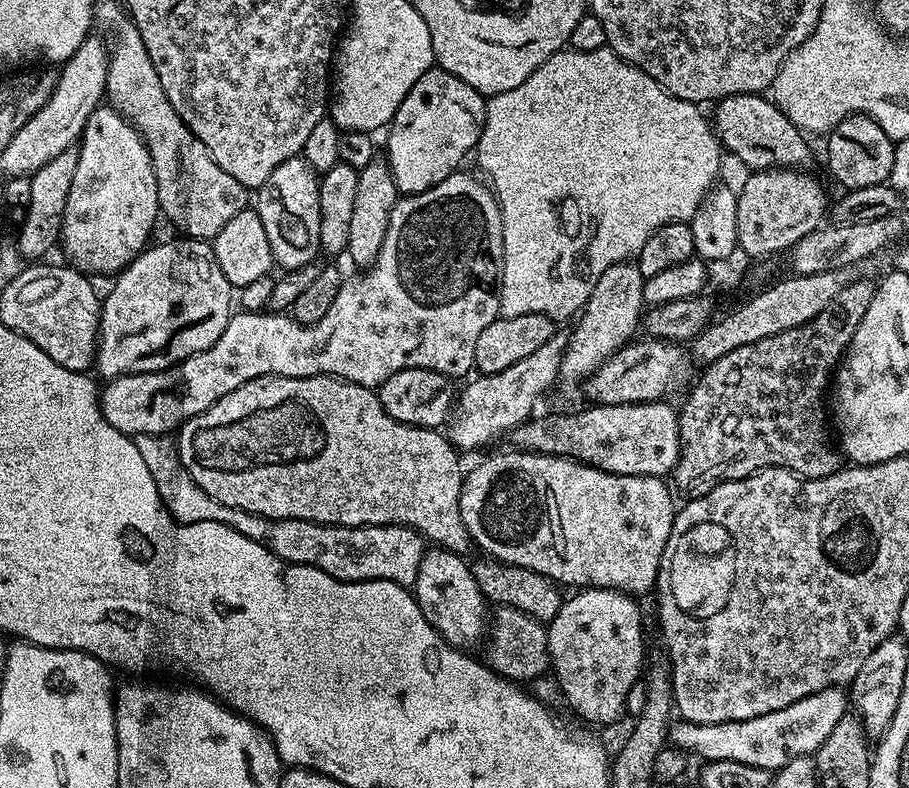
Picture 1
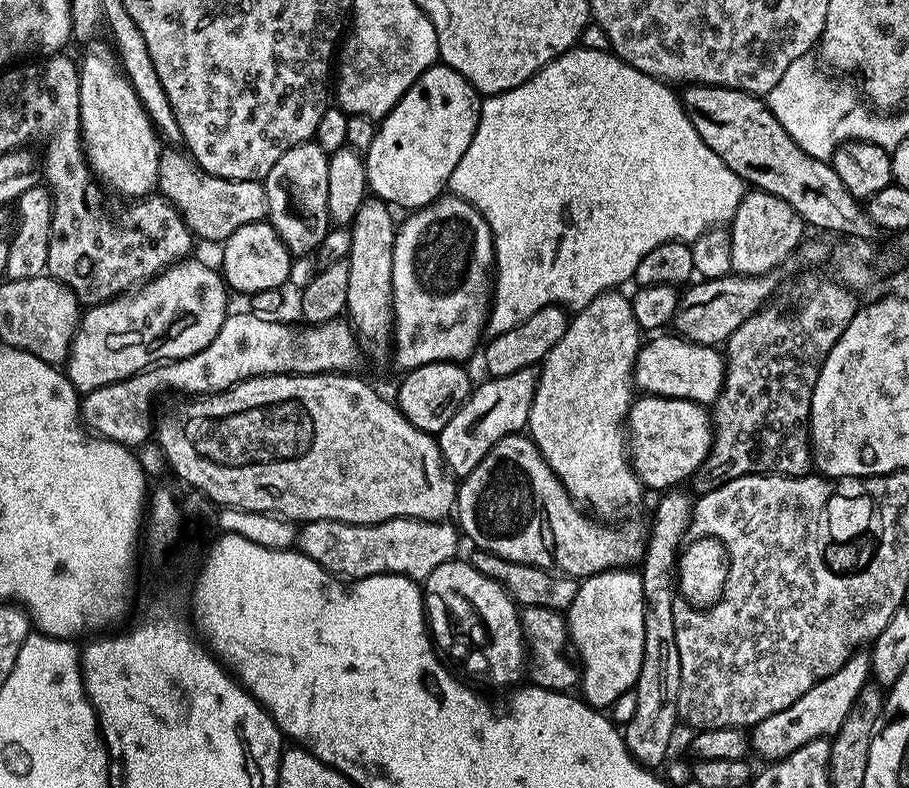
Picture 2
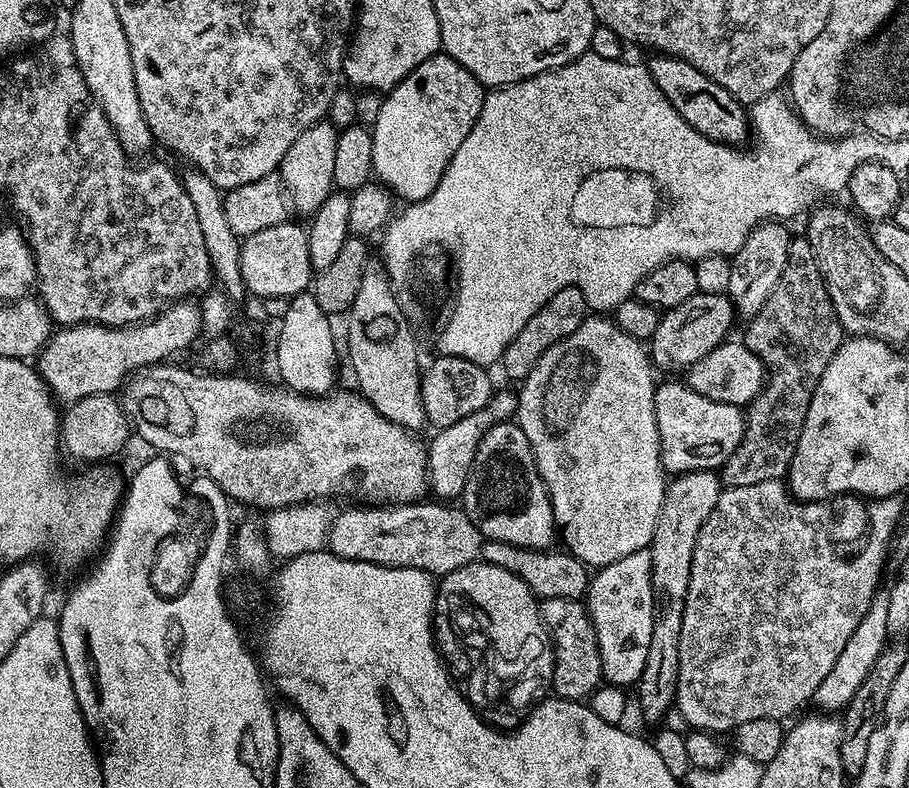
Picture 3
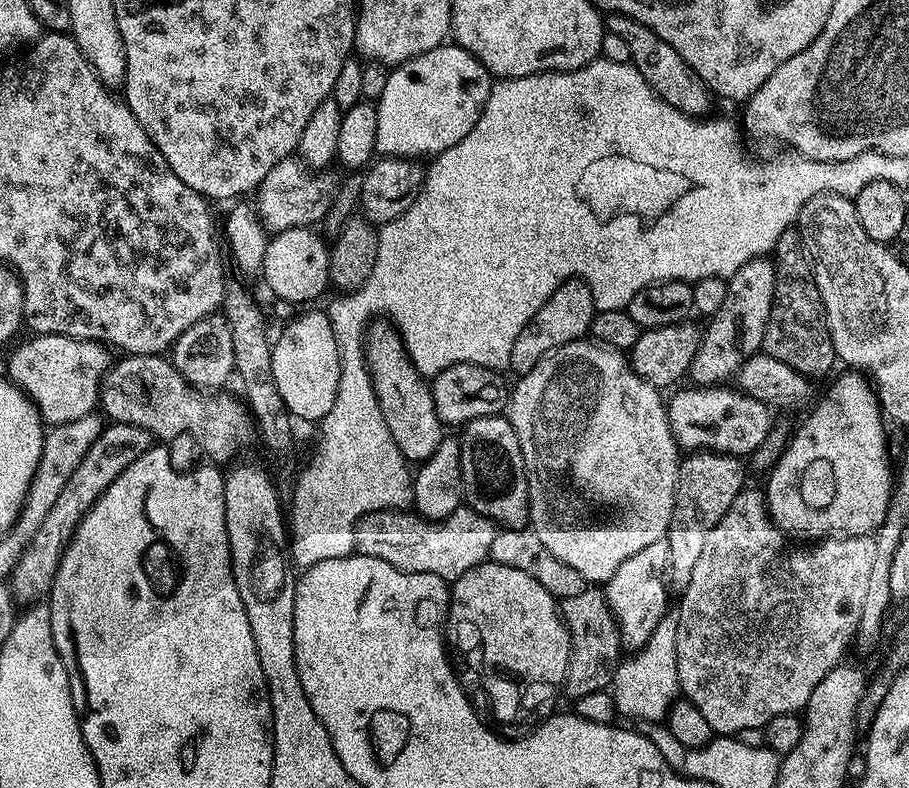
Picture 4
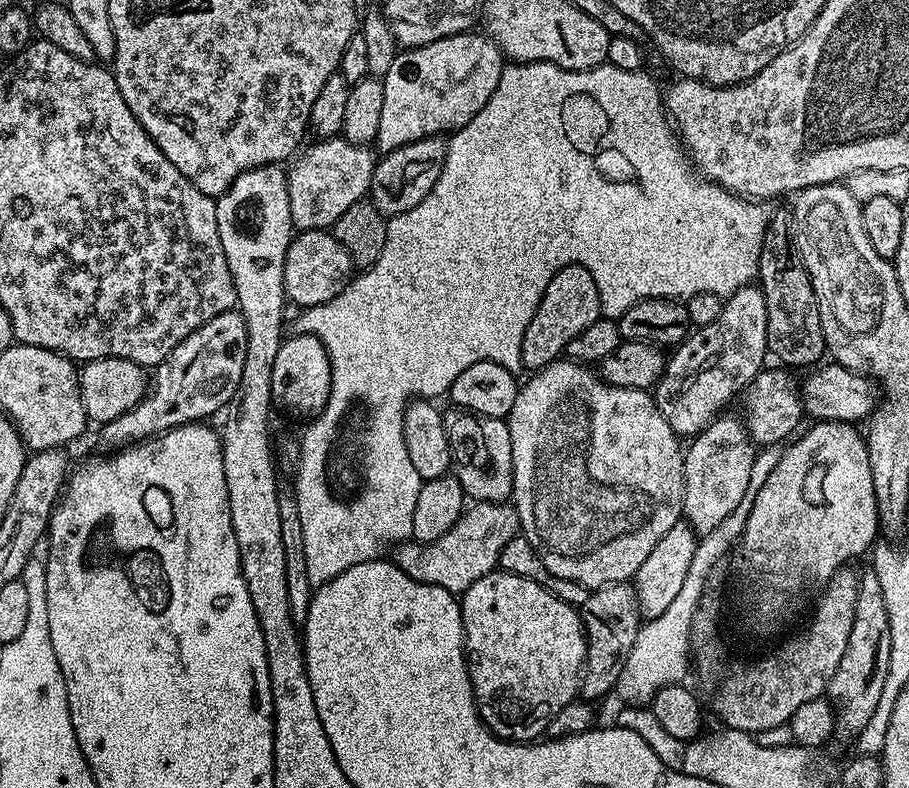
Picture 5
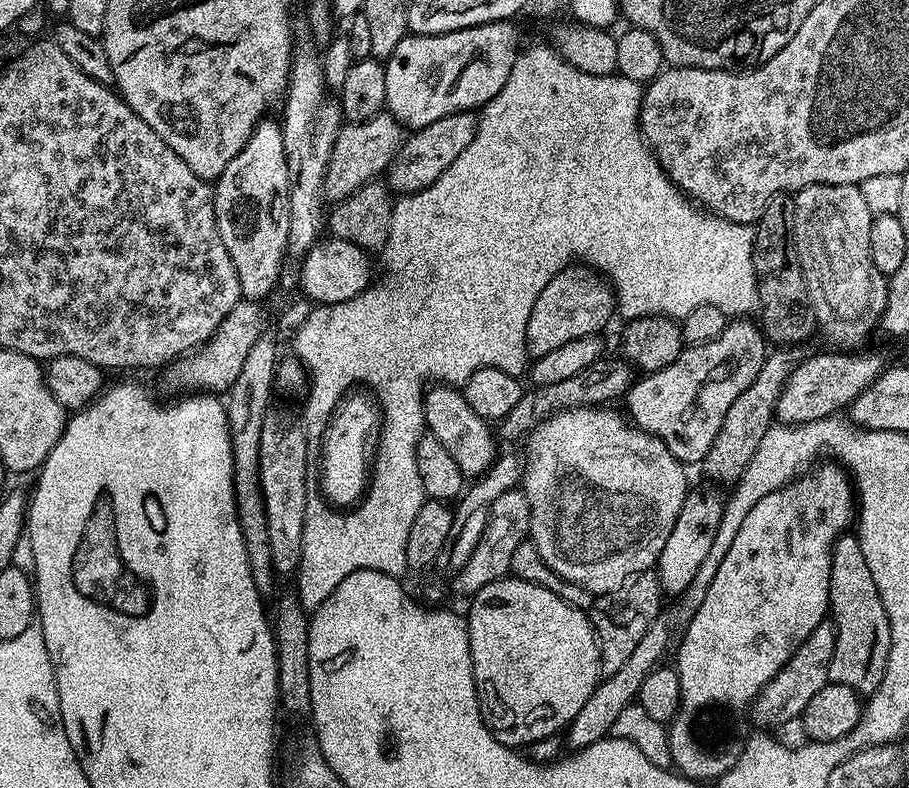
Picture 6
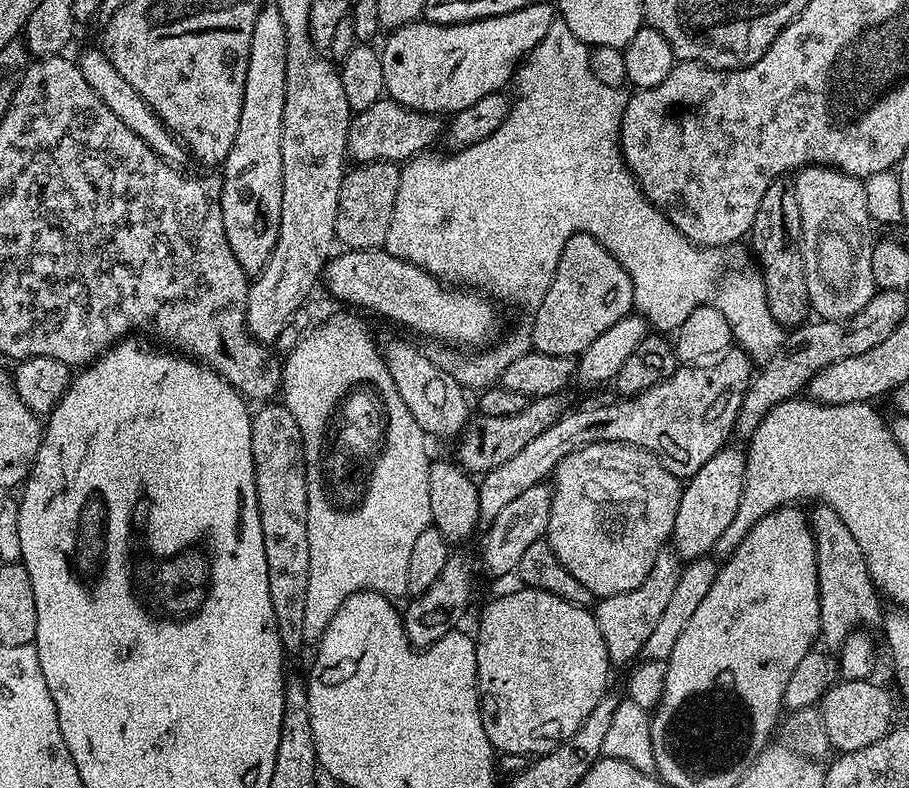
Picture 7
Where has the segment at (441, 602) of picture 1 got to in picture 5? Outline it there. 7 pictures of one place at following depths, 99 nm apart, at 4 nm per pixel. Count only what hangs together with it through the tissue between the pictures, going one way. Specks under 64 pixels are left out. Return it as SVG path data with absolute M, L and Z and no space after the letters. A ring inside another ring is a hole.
M503 570L478 578L474 586L462 593L459 601L464 623L468 677L472 680L472 694L476 698L481 720L502 740L535 741L547 729L554 714L561 712L571 700L577 699L580 691L588 643L579 611L573 605L559 600L538 582Z

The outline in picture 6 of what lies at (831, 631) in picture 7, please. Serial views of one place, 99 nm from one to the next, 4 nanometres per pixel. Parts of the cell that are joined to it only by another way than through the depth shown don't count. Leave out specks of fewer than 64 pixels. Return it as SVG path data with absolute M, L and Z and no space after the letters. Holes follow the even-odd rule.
M855 535L840 536L832 547L828 602L830 620L836 630L834 658L828 667L829 681L852 687L859 694L876 692L886 674L892 645L890 622L882 606L878 586L874 586L870 566L866 566L866 554L862 554L862 546Z

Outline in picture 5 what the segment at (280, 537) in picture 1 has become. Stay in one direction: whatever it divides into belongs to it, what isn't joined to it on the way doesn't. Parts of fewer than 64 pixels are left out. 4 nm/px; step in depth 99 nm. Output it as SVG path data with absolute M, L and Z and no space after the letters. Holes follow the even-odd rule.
M472 502L464 513L450 526L442 538L429 544L401 542L395 545L394 563L410 578L423 584L442 586L453 594L462 594L478 578L497 571L502 550L520 532L520 519L511 503Z

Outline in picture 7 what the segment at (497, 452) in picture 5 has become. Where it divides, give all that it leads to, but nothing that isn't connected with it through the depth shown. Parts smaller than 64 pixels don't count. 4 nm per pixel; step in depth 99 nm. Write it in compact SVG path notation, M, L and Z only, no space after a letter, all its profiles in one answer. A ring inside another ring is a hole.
M392 340L388 345L383 345L382 355L390 370L390 378L394 378L400 400L406 402L406 410L410 410L410 414L414 414L414 422L418 422L420 429L429 437L441 436L444 440L450 439L451 436L452 439L459 437L470 419L468 400L464 397L467 395L465 389L460 387L460 383L445 368L438 367L431 355L423 356L414 345L407 344L404 340Z

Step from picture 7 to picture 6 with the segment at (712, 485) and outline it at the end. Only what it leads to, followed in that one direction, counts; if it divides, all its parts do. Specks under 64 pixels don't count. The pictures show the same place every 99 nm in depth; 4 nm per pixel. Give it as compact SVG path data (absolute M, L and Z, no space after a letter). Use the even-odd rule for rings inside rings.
M689 491L688 497L682 502L682 510L674 522L674 530L670 530L670 538L666 538L666 546L658 558L658 569L660 568L658 584L665 593L688 592L691 589L698 568L705 561L706 554L713 545L719 520L723 516L724 505L722 496L720 500L716 492Z

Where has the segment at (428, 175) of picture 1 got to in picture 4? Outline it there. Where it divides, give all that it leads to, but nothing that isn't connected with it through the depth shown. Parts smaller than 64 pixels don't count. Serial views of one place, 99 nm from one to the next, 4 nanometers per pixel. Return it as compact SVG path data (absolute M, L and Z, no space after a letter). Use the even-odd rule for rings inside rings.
M455 42L439 44L434 50L426 50L404 64L395 65L386 78L386 90L382 90L379 100L375 101L378 110L377 149L385 157L434 158L450 150L450 146L458 146L458 142L474 130L486 106L486 98L490 98L493 83L494 78L486 66Z

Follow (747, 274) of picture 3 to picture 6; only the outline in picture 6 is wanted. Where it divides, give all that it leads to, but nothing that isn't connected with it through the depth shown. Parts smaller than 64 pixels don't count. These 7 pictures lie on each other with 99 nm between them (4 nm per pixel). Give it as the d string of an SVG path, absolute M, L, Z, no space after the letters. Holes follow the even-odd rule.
M748 318L733 319L718 338L685 347L670 366L641 375L628 390L627 419L643 432L657 436L685 466L699 465L706 458L718 430L722 430L726 410L762 370L766 337L752 322Z

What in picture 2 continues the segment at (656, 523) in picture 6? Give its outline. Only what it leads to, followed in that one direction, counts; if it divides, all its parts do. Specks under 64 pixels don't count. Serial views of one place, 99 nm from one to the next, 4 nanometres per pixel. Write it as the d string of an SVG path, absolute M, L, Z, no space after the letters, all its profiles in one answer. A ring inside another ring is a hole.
M620 290L603 292L569 319L566 334L562 334L558 346L539 365L526 429L550 470L554 470L577 505L604 522L627 521L639 506L642 493L628 454L625 428L634 399L636 355L640 352L642 330L634 318L631 299L622 293Z

